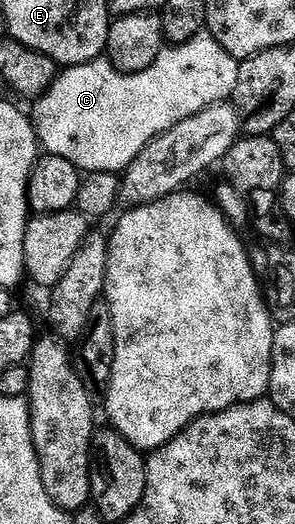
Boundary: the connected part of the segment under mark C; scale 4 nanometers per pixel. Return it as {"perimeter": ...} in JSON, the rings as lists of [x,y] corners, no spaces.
{"perimeter":[[[204,33],[193,37],[193,41],[181,43],[178,45],[168,46],[157,57],[157,61],[147,71],[142,71],[140,75],[124,75],[123,72],[117,71],[112,65],[110,59],[100,57],[94,59],[92,63],[83,63],[80,67],[66,68],[56,79],[55,83],[47,91],[47,94],[38,100],[33,122],[35,124],[35,134],[41,140],[41,147],[47,155],[56,155],[62,159],[68,159],[73,166],[79,168],[80,172],[90,173],[92,171],[113,171],[122,173],[139,154],[149,146],[152,141],[159,135],[164,135],[169,129],[173,129],[181,121],[189,117],[199,115],[206,107],[214,107],[217,103],[230,100],[231,94],[235,92],[237,77],[239,76],[240,60],[234,59],[227,50],[220,45],[209,33]]]}

